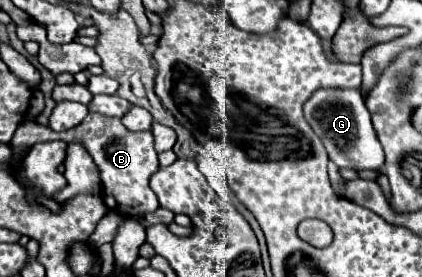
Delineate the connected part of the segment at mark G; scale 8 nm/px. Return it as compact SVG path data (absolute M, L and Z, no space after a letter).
M319 89L305 103L305 119L313 131L323 137L323 145L329 153L329 159L337 167L359 169L381 169L383 167L383 149L375 139L369 111L365 107L365 97L361 89Z

